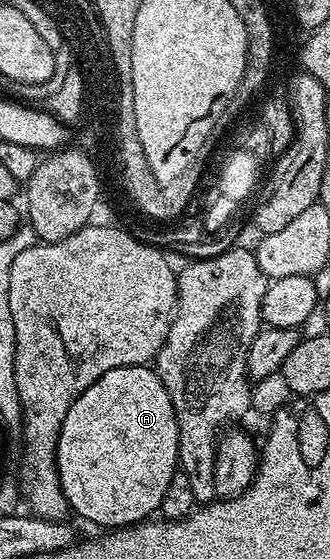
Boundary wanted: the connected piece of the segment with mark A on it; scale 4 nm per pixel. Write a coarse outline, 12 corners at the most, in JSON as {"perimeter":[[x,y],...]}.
{"perimeter":[[150,365],[113,368],[65,412],[55,467],[99,528],[158,511],[179,464]]}

